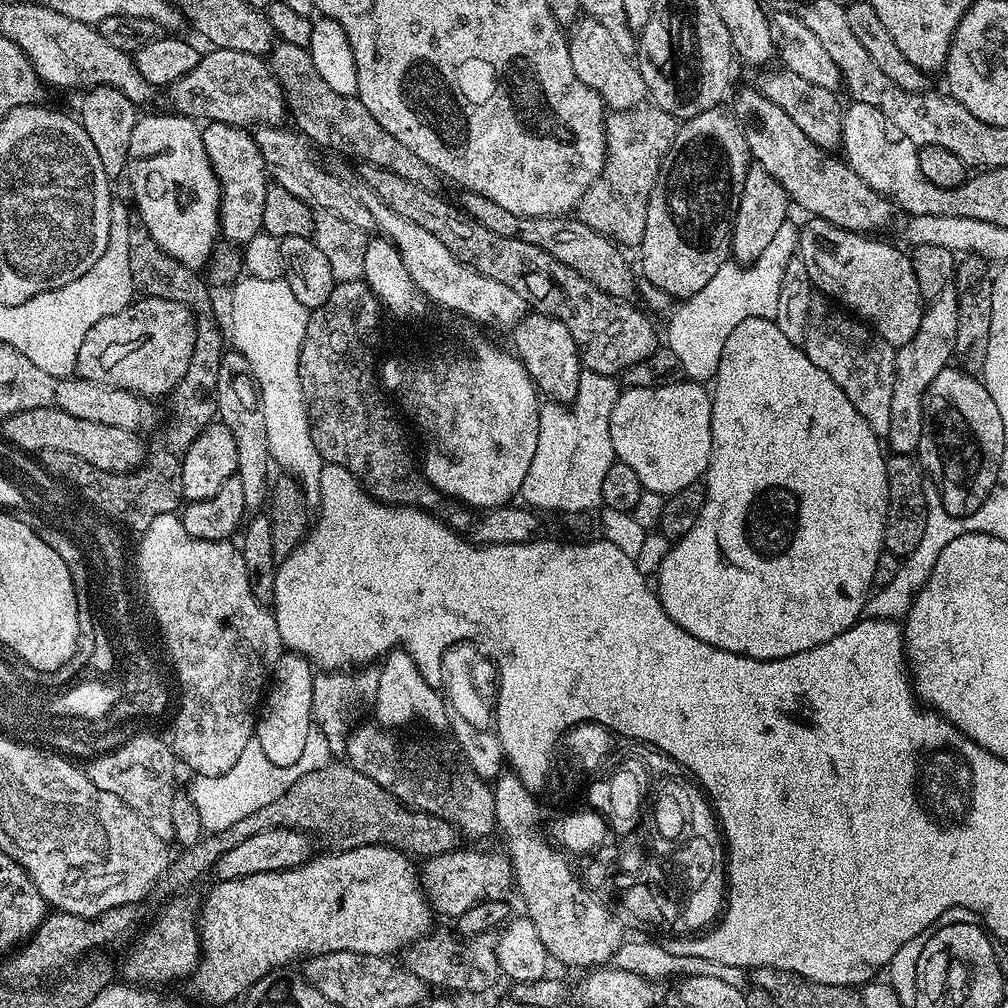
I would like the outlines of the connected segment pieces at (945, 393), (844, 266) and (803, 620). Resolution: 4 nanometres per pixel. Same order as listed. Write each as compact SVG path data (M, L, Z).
M949 366L942 369L938 374L938 378L934 378L934 382L930 382L930 386L924 395L924 405L922 406L922 438L920 439L920 447L918 449L918 463L926 473L927 479L936 483L936 492L940 495L943 511L947 512L953 518L961 516L969 516L974 510L978 510L978 506L982 506L982 502L986 502L986 498L990 494L990 490L996 485L998 478L998 470L1002 462L1002 450L1006 446L1006 433L1002 430L1002 414L998 414L998 406L994 403L994 398L990 398L990 394L986 390L986 386L975 375L969 374L959 367Z
M817 216L805 221L798 228L798 259L806 266L812 285L819 291L821 288L829 292L824 294L867 324L887 344L899 346L910 342L910 338L918 334L918 322L922 322L926 300L918 290L918 278L914 278L909 253L899 252L894 245L876 240L880 238L839 228Z
M746 318L730 330L726 346L722 346L722 358L714 377L712 397L712 453L708 471L702 483L705 490L705 502L698 514L697 521L689 532L671 545L672 549L660 560L660 569L656 572L654 588L660 598L660 604L666 614L682 630L694 634L702 642L739 656L749 656L755 660L781 660L802 650L814 650L830 638L838 638L850 625L861 619L864 603L868 601L874 585L874 566L884 547L884 523L888 513L888 483L886 482L885 449L881 437L870 430L866 418L854 410L850 398L838 390L834 378L826 370L818 370L814 362L804 353L801 345L790 342L782 330L778 330L775 320L766 318Z

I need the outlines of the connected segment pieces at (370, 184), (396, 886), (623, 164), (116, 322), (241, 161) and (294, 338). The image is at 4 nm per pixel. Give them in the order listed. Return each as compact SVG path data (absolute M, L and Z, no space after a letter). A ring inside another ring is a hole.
M361 163L359 168L367 191L382 198L382 202L386 202L390 210L402 214L402 218L410 218L410 222L430 230L430 234L442 241L442 246L446 246L458 262L478 270L483 276L494 278L494 282L502 282L502 286L510 286L510 290L522 294L524 301L535 311L558 318L558 322L570 330L578 346L581 365L587 371L615 377L628 367L650 358L657 349L658 341L651 322L638 309L631 308L627 299L598 290L598 286L582 278L582 274L570 270L570 266L562 266L562 262L550 258L546 250L530 246L530 242L502 238L486 230L486 226L464 215L453 201L452 205L450 201L435 196L437 193L431 188L406 182L406 178L398 178L398 174L390 174L390 170L382 170L373 164Z
M379 844L378 846L358 846L354 850L346 850L345 852L333 851L332 856L320 856L307 860L304 864L299 864L297 868L290 870L282 870L281 872L267 872L266 874L250 874L246 878L238 878L237 880L221 880L215 886L216 900L212 896L208 896L198 908L198 927L200 929L200 961L198 966L190 977L190 985L192 984L191 995L197 1001L205 1000L208 1004L228 1004L232 999L243 997L249 988L253 988L263 976L269 976L270 973L283 969L283 964L288 964L291 960L297 962L303 961L309 956L321 956L322 954L334 954L335 952L353 952L354 954L366 954L367 956L383 956L392 958L403 953L408 945L416 940L421 940L433 931L432 916L434 917L434 909L430 903L429 897L425 896L422 887L421 877L418 875L413 861L408 853L400 852L396 848L387 848ZM216 904L216 940L212 940L212 907Z
M655 106L627 108L625 112L609 111L604 117L604 133L608 143L604 169L580 200L578 219L617 245L640 245L646 230L650 190L677 131L676 117Z
M144 296L90 326L76 355L75 371L81 380L116 384L145 398L167 397L190 370L195 342L196 317L187 304Z
M226 122L205 123L200 137L220 183L220 236L231 244L246 245L264 227L262 214L270 177L262 150L258 150L256 137L249 129Z
M244 274L230 288L232 293L232 336L230 332L230 340L234 343L235 351L241 352L246 358L246 362L250 362L250 370L254 370L254 378L256 384L260 387L260 401L262 402L262 414L266 417L266 442L270 442L270 454L272 455L275 467L280 467L285 473L295 476L297 482L300 483L300 489L304 492L304 497L308 499L309 505L316 506L320 503L320 471L325 466L324 459L318 454L318 446L314 446L314 438L312 437L312 425L308 423L308 407L304 401L302 394L302 382L298 378L298 362L300 361L300 351L302 350L302 342L306 338L306 328L308 326L308 317L310 309L302 306L302 302L298 302L294 290L290 290L290 286L284 279L275 280L274 278L254 278L253 276Z

